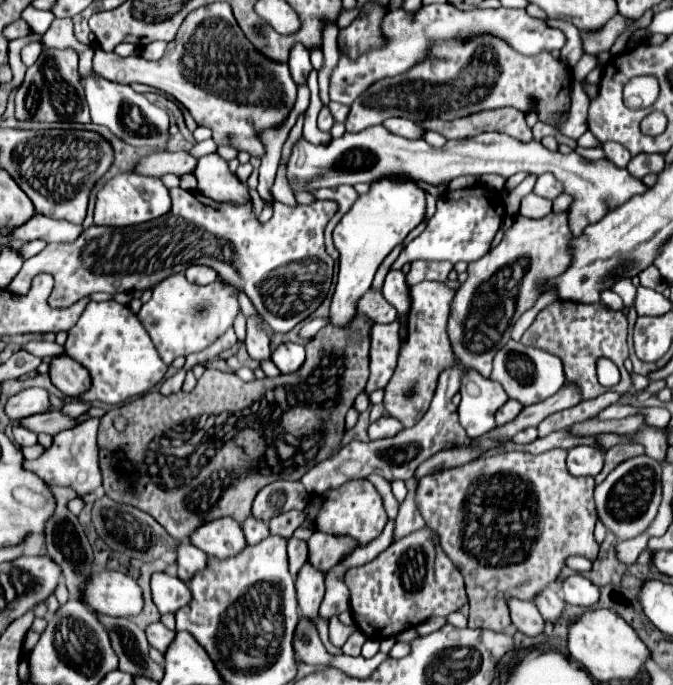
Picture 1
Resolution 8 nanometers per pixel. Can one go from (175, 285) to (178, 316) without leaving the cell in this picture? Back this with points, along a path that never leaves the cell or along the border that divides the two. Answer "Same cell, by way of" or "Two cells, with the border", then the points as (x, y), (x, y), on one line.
Same cell, by way of (173, 303)

